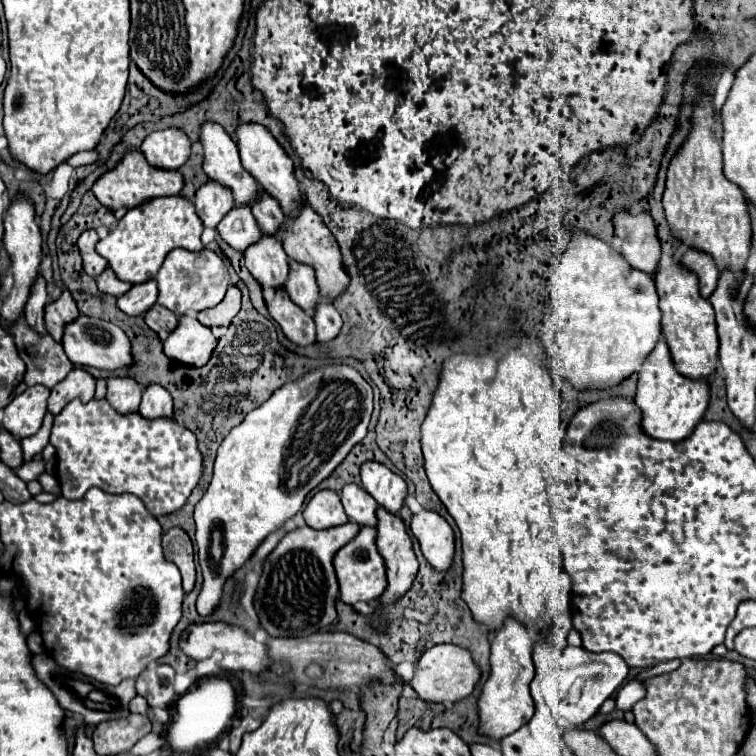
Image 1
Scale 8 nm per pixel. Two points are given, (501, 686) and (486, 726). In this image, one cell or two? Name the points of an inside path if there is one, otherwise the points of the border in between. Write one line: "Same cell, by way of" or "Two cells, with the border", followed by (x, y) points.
Same cell, by way of (500, 695)

